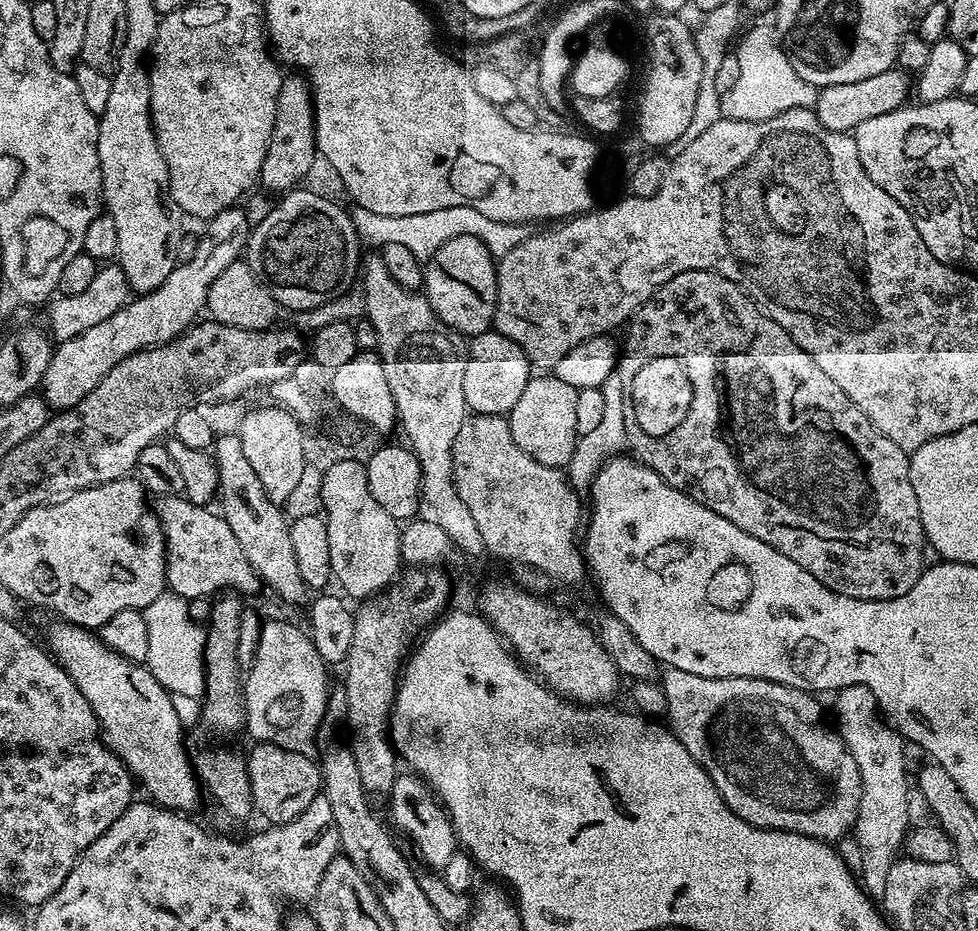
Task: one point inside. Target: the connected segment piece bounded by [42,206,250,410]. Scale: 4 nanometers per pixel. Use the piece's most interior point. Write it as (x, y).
(150, 319)

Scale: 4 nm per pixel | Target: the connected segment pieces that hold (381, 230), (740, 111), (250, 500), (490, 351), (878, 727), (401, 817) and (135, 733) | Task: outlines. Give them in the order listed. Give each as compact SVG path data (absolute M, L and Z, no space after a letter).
M353 207L350 215L352 224L356 227L357 237L365 245L375 244L381 246L388 242L398 242L399 245L406 246L414 258L421 262L426 262L450 238L458 238L462 234L470 234L488 247L493 258L499 258L510 254L514 246L518 246L524 241L526 228L523 224L511 224L510 222L494 222L485 216L475 214L464 214L468 216L456 216L460 214L450 214L449 209L430 210L430 214L374 214L365 208Z
M771 23L756 24L744 37L741 35L734 54L738 58L738 79L720 98L721 110L727 119L765 120L795 108L815 109L816 85L806 82L806 78L798 78Z
M234 432L217 435L212 447L212 456L218 470L218 502L220 500L222 504L221 516L241 543L250 564L259 574L263 585L269 587L280 599L288 604L302 603L308 595L308 589L302 582L302 574L299 573L298 562L295 561L287 515L264 491L254 466L247 461L246 454L243 453L239 435Z
M489 330L471 337L470 343L466 348L466 374L464 375L464 402L465 405L477 416L503 416L507 417L508 413L514 410L518 403L518 398L522 390L526 390L530 377L533 375L533 365L528 363L526 354L515 344L510 342L500 332Z
M868 686L844 687L835 693L833 700L836 731L857 763L862 782L859 810L852 827L860 864L858 876L864 891L874 900L880 900L890 866L898 858L897 850L901 849L909 829L910 778L908 780L906 776L904 760L906 744L900 733L881 716L877 700Z
M415 774L397 775L396 784L391 790L392 799L392 820L391 823L401 828L410 839L416 843L416 848L420 851L420 856L436 870L442 870L446 862L458 850L456 831L452 825L452 820L448 817L448 811L440 803L440 797L433 792L432 787L423 776Z
M59 618L51 621L46 648L90 702L103 739L112 753L128 767L133 777L161 808L191 813L202 796L202 785L192 767L190 752L184 749L186 729L178 720L172 695L144 664L135 664L110 650L95 631L79 628Z

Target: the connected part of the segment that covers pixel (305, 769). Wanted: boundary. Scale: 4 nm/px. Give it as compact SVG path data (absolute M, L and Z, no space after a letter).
M255 743L247 753L251 780L253 809L268 820L267 823L288 824L302 814L310 802L321 793L323 780L317 761L297 751L286 750L272 743Z

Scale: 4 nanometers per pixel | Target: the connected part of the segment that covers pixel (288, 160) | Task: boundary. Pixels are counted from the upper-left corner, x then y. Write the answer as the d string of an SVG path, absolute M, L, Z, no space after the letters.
M299 75L296 76L284 76L274 114L274 130L270 130L266 158L262 158L262 170L258 177L259 187L272 194L293 191L299 185L296 183L311 170L312 163L318 160L316 111L312 105L312 89Z

